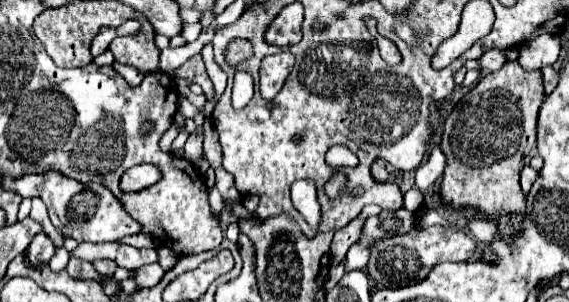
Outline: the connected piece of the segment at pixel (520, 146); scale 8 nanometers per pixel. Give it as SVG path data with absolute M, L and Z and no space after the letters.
M507 60L503 68L489 72L453 108L443 124L441 150L447 166L441 182L443 202L455 208L473 206L489 218L525 214L525 194L519 186L525 152L535 146L537 114L545 94L541 70L527 72L519 60Z

